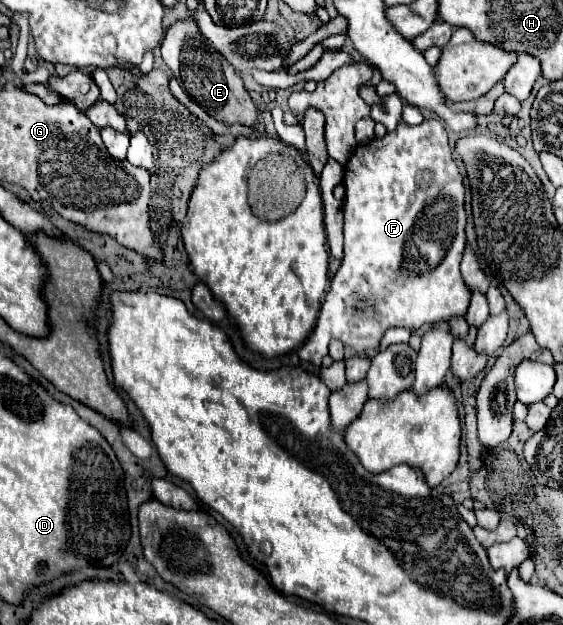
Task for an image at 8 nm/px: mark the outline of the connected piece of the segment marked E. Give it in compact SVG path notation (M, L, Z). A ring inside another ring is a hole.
M186 18L182 22L176 22L168 28L166 38L160 46L164 62L172 68L174 78L180 82L184 92L202 106L214 120L222 122L224 126L254 126L258 120L256 106L250 98L250 94L244 88L242 78L236 74L236 70L220 56L220 52L214 52L214 48L202 40L202 34L198 32L194 18Z

